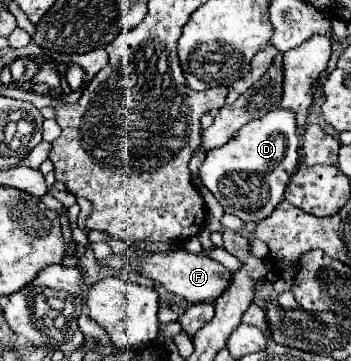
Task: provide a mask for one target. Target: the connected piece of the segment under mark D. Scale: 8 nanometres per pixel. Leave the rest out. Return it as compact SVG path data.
M276 107L264 117L246 123L224 147L210 151L200 169L200 177L226 213L232 213L246 223L258 223L284 199L284 191L300 159L298 149L300 131L294 111Z

